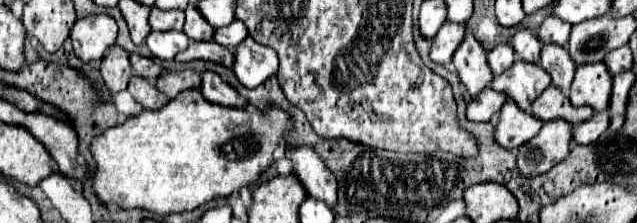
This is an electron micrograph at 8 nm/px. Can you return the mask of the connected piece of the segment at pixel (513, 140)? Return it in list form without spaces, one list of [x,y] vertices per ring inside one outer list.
[[[506,100],[500,110],[498,124],[494,128],[494,142],[502,148],[512,150],[532,140],[540,128],[542,120],[534,118],[528,112],[522,112],[518,106],[514,106],[514,102]]]

